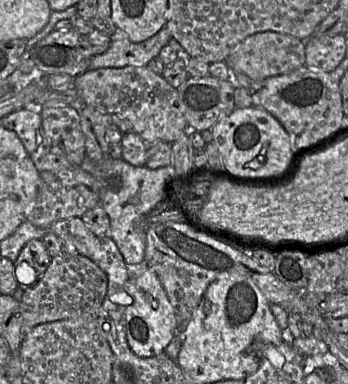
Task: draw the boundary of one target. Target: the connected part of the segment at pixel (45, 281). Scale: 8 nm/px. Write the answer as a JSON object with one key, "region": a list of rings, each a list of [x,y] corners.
{"region":[[[62,251],[31,288],[24,290],[20,308],[23,320],[23,338],[35,326],[57,320],[73,318],[98,318],[107,292],[108,278],[92,260]]]}

